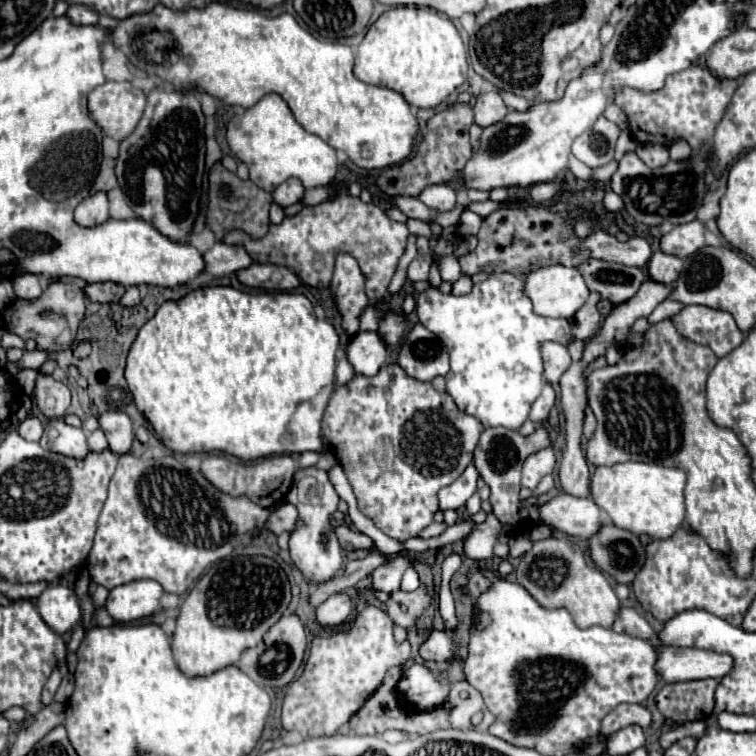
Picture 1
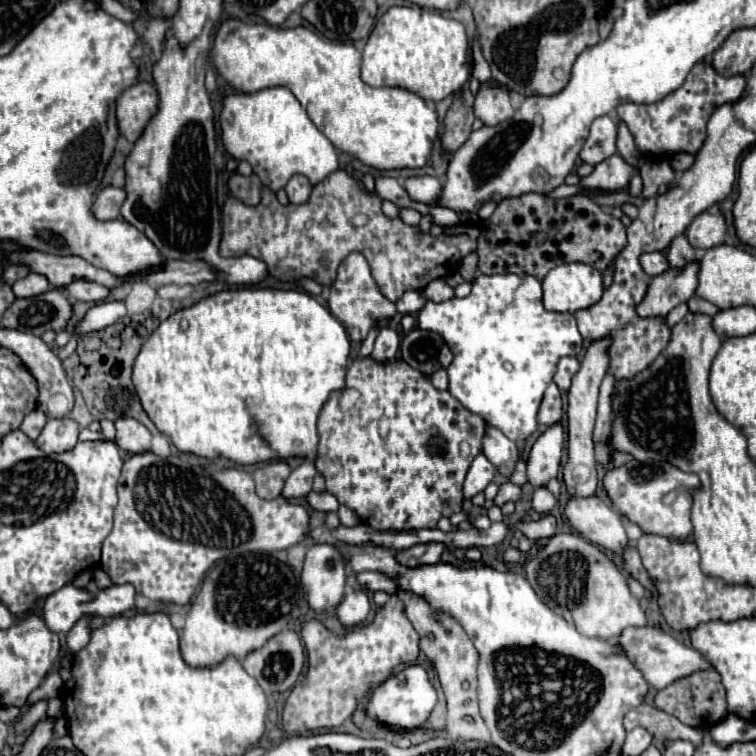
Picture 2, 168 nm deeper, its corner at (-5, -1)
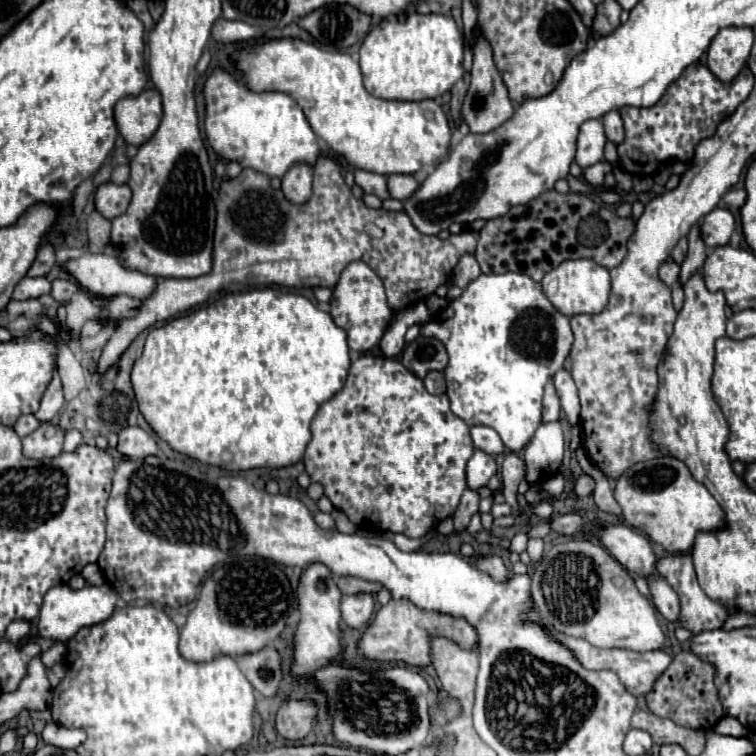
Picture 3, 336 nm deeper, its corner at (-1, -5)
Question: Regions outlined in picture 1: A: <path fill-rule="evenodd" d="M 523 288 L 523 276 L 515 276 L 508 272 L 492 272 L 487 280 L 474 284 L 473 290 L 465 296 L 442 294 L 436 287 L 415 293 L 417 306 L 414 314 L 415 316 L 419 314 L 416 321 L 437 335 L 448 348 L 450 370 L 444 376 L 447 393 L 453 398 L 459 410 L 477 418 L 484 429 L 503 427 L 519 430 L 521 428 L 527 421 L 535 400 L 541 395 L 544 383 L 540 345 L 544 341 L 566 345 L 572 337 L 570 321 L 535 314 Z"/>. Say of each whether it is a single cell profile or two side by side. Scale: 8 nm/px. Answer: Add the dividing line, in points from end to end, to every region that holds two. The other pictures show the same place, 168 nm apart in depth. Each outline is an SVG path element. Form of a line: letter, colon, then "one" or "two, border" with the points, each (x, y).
A: one

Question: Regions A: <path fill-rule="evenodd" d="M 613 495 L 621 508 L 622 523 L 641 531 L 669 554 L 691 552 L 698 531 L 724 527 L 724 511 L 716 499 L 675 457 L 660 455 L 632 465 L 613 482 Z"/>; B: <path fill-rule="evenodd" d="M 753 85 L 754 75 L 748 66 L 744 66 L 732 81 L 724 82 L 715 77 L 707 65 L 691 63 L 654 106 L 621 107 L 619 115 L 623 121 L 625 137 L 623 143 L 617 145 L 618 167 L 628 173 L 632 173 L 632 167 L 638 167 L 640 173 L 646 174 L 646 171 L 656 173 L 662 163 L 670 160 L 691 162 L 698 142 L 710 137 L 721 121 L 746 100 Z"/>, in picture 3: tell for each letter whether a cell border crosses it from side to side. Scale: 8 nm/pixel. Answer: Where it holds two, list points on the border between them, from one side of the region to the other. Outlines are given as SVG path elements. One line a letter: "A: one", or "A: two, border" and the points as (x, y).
A: one
B: one

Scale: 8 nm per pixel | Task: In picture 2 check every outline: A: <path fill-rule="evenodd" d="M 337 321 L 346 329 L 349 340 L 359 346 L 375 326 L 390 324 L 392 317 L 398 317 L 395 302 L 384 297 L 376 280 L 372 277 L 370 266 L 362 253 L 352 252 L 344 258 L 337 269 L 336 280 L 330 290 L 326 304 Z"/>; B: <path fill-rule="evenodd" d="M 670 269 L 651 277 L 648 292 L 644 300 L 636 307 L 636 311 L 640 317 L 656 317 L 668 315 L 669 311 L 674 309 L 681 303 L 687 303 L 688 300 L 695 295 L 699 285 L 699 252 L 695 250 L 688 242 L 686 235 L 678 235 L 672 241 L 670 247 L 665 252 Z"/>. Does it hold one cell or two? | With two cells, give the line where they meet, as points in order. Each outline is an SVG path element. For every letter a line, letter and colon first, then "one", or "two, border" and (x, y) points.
A: one
B: two, border (697, 259), (691, 260), (683, 266), (673, 266), (670, 268)

